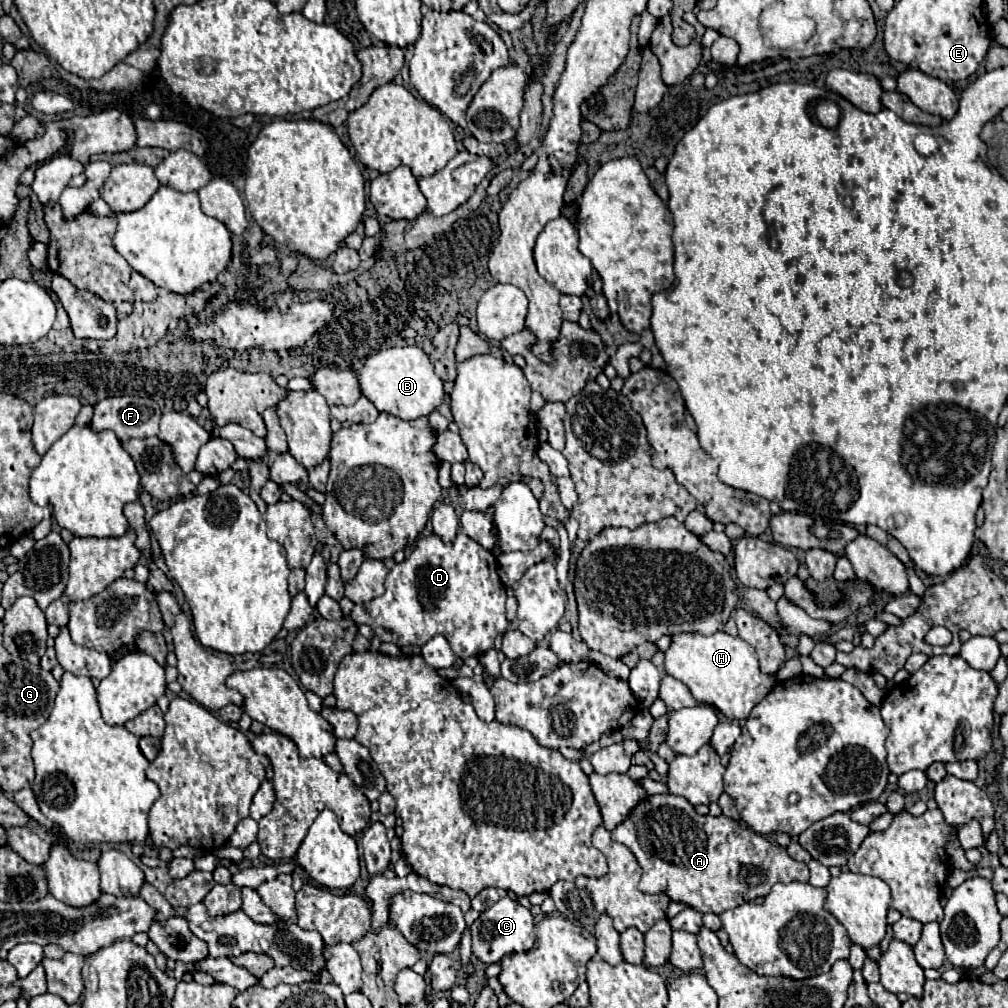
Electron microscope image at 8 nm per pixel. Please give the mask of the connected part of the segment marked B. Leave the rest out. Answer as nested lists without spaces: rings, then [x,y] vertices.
[[[417,346],[385,348],[369,356],[363,368],[357,372],[361,394],[369,398],[379,412],[393,414],[401,420],[415,420],[429,414],[443,402],[443,382],[433,372],[429,356]]]

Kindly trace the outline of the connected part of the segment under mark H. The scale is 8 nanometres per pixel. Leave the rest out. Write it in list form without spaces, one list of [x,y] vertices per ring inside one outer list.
[[[699,632],[673,634],[671,646],[665,650],[663,666],[669,676],[687,684],[697,702],[715,706],[729,720],[745,720],[775,686],[775,676],[761,674],[755,648],[725,632],[715,632],[711,636]]]

